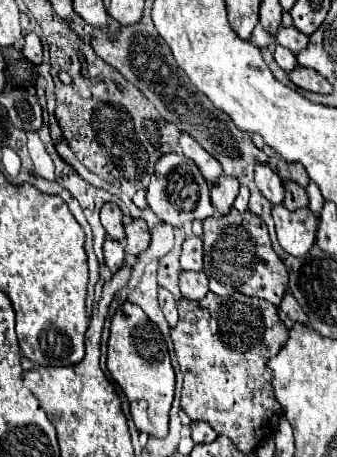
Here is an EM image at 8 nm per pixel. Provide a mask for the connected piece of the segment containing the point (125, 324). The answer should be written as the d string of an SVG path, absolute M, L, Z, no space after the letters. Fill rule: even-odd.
M125 302L111 318L107 348L107 370L125 392L137 430L157 438L167 436L169 408L175 390L175 374L159 328L155 328L155 324L147 320L147 314L139 306Z

